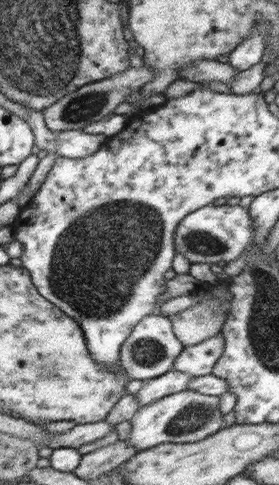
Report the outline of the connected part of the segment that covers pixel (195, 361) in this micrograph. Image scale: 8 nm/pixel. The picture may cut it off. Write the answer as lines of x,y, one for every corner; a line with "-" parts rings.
218,334
201,343
184,347
175,358
172,370
190,374
194,378
212,374
215,363
223,352
224,344
224,338

